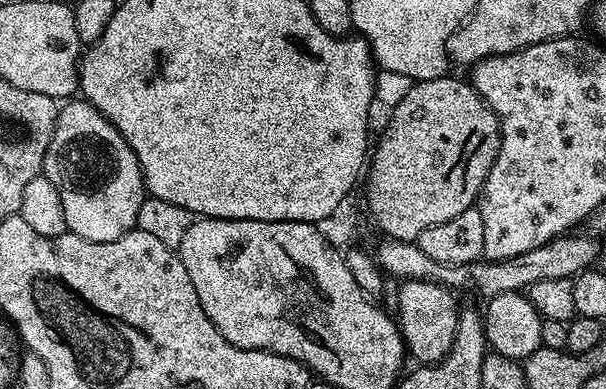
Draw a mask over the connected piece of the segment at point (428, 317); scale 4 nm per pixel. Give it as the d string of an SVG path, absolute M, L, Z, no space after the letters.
M402 281L398 289L396 320L406 345L407 354L415 357L419 366L443 361L456 339L460 304L455 290L435 281Z

